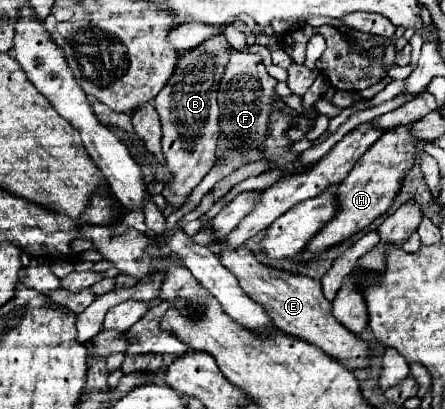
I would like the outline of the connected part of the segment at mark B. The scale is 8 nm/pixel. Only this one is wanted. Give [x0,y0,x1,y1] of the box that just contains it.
[152,35,232,209]

